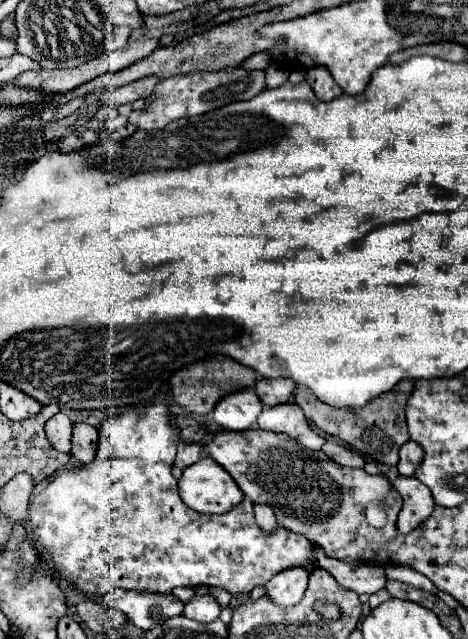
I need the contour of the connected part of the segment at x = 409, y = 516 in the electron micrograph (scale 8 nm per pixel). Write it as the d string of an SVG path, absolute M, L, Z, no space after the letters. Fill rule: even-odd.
M395 477L393 487L397 493L403 497L403 507L399 511L397 519L397 529L399 533L409 533L413 531L423 519L427 519L435 507L435 501L431 499L431 491L419 479L415 477Z

